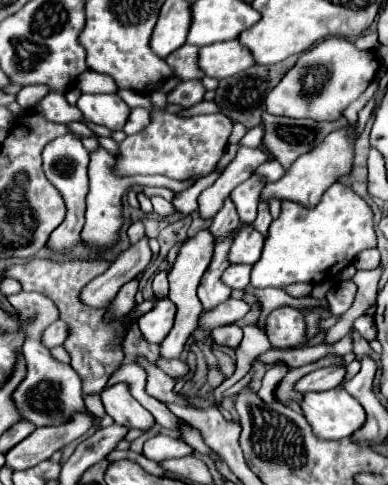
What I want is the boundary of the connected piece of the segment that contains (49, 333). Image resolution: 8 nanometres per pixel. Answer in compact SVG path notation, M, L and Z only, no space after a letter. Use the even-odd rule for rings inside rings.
M61 320L53 322L49 328L45 328L43 332L43 340L45 340L45 346L47 348L55 348L55 346L61 346L65 342L65 336L67 336L67 324L63 324Z

